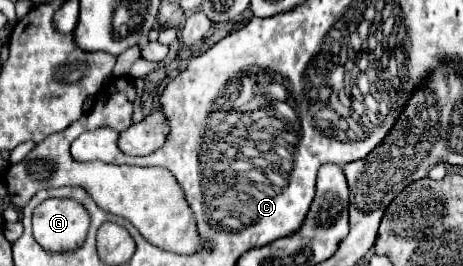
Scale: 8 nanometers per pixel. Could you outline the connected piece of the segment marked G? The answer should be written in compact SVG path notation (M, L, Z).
M45 200L34 209L33 232L47 250L75 250L89 228L87 210L71 200Z

